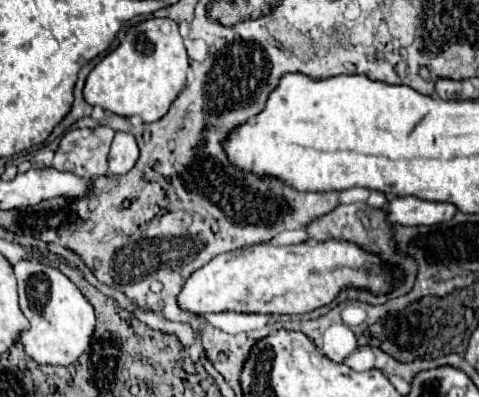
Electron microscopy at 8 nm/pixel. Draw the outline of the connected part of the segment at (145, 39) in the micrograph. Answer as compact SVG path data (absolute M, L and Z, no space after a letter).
M152 17L132 25L126 31L124 41L102 57L86 77L82 93L90 105L100 105L102 109L124 117L138 115L144 123L152 123L166 115L174 95L186 85L186 71L188 55L182 35L178 33L178 23Z

